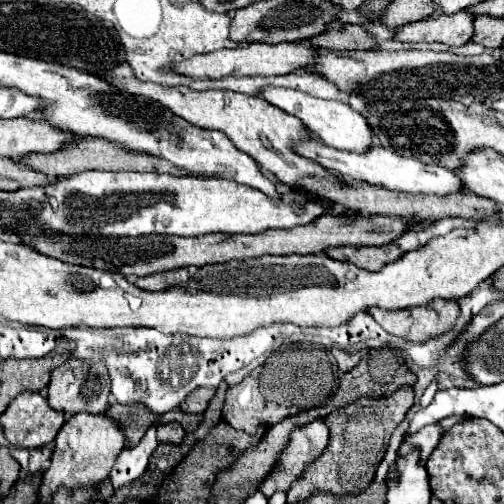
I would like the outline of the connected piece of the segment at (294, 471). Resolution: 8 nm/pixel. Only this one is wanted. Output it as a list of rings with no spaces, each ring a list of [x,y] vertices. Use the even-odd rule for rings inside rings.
[[[316,420],[300,430],[292,432],[292,442],[284,456],[280,458],[280,466],[272,470],[272,474],[260,484],[260,492],[268,498],[274,492],[288,492],[292,484],[304,474],[306,466],[312,464],[328,446],[328,428],[322,420]]]

